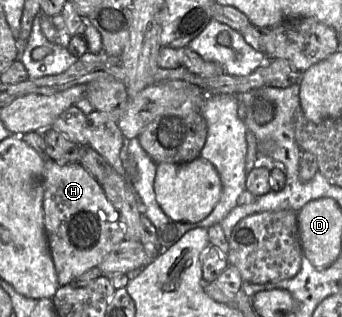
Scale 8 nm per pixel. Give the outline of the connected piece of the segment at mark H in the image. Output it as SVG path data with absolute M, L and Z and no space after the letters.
M44 158L42 172L44 227L60 286L98 266L123 240L119 213L98 181L80 164L59 165Z

